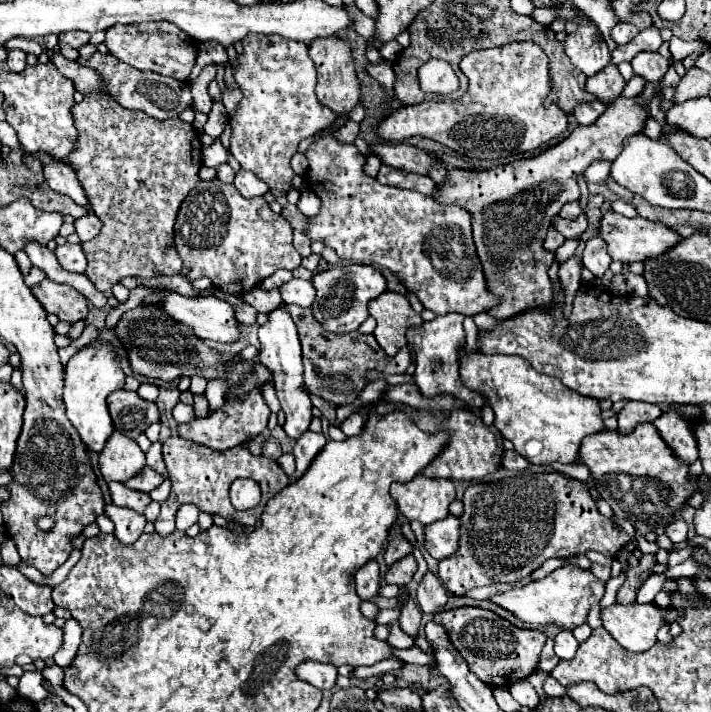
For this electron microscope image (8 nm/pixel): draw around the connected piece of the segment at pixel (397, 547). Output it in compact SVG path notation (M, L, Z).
M395 537L395 539L391 539L391 541L389 541L389 547L385 549L385 555L383 555L385 565L391 567L395 561L403 559L403 557L405 557L407 553L411 553L411 551L413 551L413 547L409 545L409 541L407 541L405 537Z

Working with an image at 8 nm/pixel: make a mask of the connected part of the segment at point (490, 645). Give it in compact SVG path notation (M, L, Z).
M459 607L439 611L435 615L435 621L447 629L451 643L463 655L469 669L491 687L509 687L515 681L527 679L537 669L539 655L547 639L543 631L515 627L497 613L481 607Z

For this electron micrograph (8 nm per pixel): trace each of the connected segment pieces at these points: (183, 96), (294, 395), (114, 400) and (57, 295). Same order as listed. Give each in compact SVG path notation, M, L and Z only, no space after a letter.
M97 51L89 61L79 59L79 63L97 69L101 73L101 77L109 83L111 97L127 109L139 109L139 111L143 111L143 113L147 113L149 117L155 117L155 119L171 119L171 117L179 117L181 111L185 111L193 105L187 83L175 81L171 77L163 77L155 71L139 71L139 69L127 65L127 63L117 61L117 57L113 57L109 53L103 55L103 53Z
M279 307L275 311L269 313L269 323L259 327L259 341L261 341L261 351L259 351L259 359L263 361L263 365L267 365L273 373L275 379L275 389L277 389L277 397L281 401L281 407L287 415L287 421L283 425L283 429L287 431L289 437L297 439L303 431L309 429L309 421L311 421L311 401L307 391L303 389L303 363L301 363L301 345L299 345L299 337L297 337L297 329L295 323L291 319L291 315Z
M115 391L107 397L107 405L115 429L131 439L137 439L151 423L159 419L157 405L141 399L137 391Z
M49 279L31 287L33 295L45 307L47 313L55 313L61 321L79 321L87 317L87 299L69 285L59 285Z

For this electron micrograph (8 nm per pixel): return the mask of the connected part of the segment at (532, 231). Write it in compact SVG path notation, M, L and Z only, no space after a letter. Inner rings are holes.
M619 97L607 105L605 113L595 123L587 127L579 125L561 143L535 157L523 157L483 171L449 169L449 179L441 187L437 201L457 203L471 213L479 261L503 261L503 269L483 269L487 291L499 297L499 305L487 309L491 317L507 319L529 307L547 305L551 301L547 271L555 255L543 249L551 217L557 215L565 203L579 199L579 175L583 175L593 161L613 161L623 149L623 139L643 133L647 119L649 109L639 103L639 97Z

